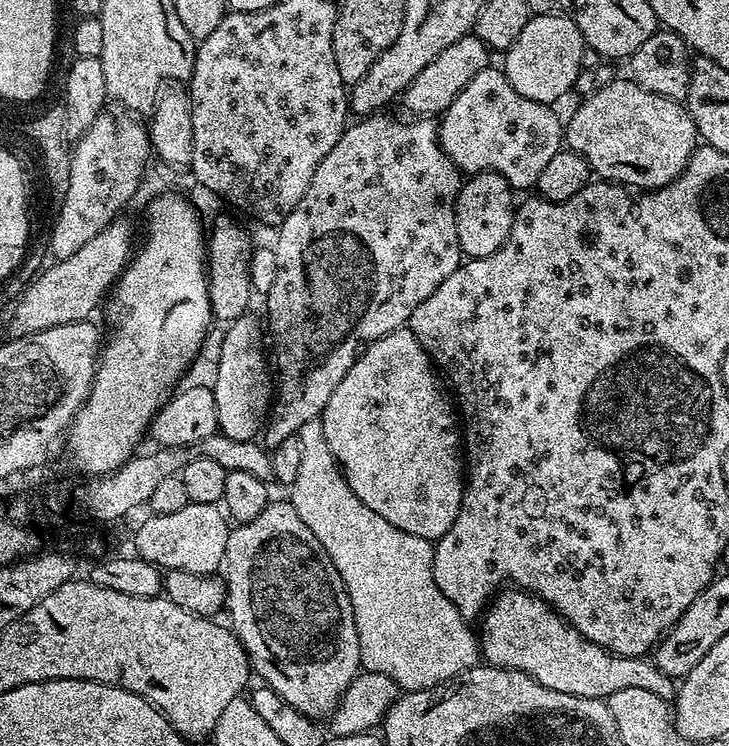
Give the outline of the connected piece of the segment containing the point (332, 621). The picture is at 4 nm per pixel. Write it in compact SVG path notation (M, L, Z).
M273 499L256 518L237 523L229 531L222 563L222 579L226 589L226 613L228 612L229 618L232 619L230 627L246 650L251 671L255 675L257 672L265 685L273 688L290 706L294 706L296 710L301 711L307 717L315 720L331 717L332 709L335 708L336 703L342 698L342 694L350 686L350 682L362 668L358 626L354 622L354 610L346 586L342 582L342 574L338 574L334 562L330 562L330 554L326 554L326 550L322 550L322 542L318 542L318 538L314 538L310 526L306 526L306 522L302 522L302 518L298 518L298 510L294 510L294 506L287 499Z

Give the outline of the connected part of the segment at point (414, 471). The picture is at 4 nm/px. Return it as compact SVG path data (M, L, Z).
M411 328L394 330L373 340L361 351L350 370L346 370L346 378L342 378L334 394L330 394L330 402L326 402L322 430L350 490L354 490L374 514L382 514L390 526L398 526L398 530L406 530L406 534L418 534L418 538L433 542L454 526L454 518L458 518L462 506L466 479L458 416L445 381L438 375L428 351L414 338Z

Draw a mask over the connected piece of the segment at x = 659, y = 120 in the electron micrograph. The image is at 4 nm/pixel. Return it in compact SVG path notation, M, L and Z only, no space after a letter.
M630 78L611 80L602 90L583 97L581 104L564 124L563 143L571 151L586 158L589 168L601 181L622 184L633 190L651 190L669 184L680 175L689 158L698 147L696 127L687 107L679 100L671 100L662 94L650 94L642 90Z

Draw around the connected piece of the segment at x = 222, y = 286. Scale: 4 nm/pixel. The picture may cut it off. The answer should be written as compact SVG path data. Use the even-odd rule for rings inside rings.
M228 216L218 217L206 238L206 271L208 273L208 297L213 317L226 324L244 316L248 311L251 287L251 258L253 244L247 232Z

